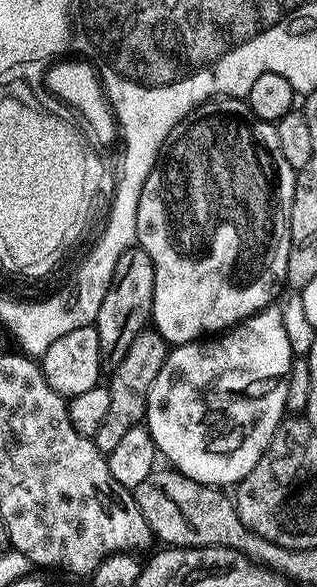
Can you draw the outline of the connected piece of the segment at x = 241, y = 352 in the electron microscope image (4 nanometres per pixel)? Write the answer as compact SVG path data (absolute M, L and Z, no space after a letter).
M274 305L263 308L256 315L250 316L249 319L243 319L236 327L231 327L225 333L219 334L217 337L206 337L201 341L193 343L177 344L167 354L160 373L156 373L156 381L152 381L150 392L148 393L148 401L146 402L146 417L144 426L150 430L152 441L157 445L163 460L167 459L169 466L173 470L180 472L182 475L192 477L201 483L211 485L226 485L222 483L231 483L237 485L241 483L242 478L248 473L252 473L252 469L256 465L256 461L260 461L260 457L270 447L272 437L276 433L279 423L282 422L287 414L286 398L288 397L288 376L290 374L290 363L295 359L293 349L289 347L288 336L285 333L284 321L282 320L282 311Z

